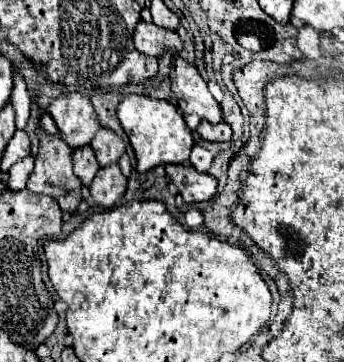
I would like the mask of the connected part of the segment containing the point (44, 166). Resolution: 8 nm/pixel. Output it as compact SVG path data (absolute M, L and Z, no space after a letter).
M40 123L36 125L36 135L38 135L38 141L40 141L40 145L38 145L38 155L36 155L36 167L34 167L34 171L32 171L26 187L28 187L30 191L34 191L34 193L44 193L44 195L54 197L54 199L60 203L62 211L74 213L74 209L78 207L78 203L80 203L80 199L82 199L82 195L80 195L82 183L78 181L78 177L76 177L74 171L72 171L72 149L70 149L64 141L60 141L60 137L48 135L48 133L42 129Z

